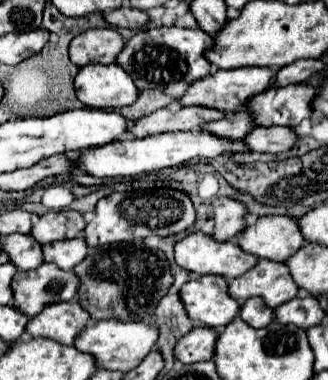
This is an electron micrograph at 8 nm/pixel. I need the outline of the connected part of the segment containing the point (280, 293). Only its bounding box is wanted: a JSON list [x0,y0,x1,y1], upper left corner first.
[229,260,299,308]

